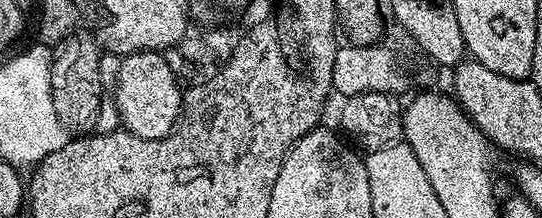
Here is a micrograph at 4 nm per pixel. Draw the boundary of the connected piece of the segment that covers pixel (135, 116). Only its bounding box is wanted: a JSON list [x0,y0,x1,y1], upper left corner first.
[116,51,182,141]

